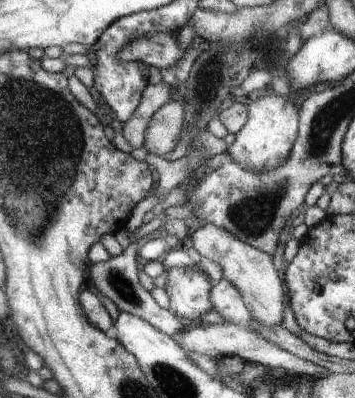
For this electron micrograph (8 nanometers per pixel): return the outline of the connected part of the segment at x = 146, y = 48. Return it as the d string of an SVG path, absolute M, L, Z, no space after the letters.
M148 33L134 39L118 51L120 61L141 61L158 69L176 67L184 59L185 49L178 44L176 36L168 33Z

